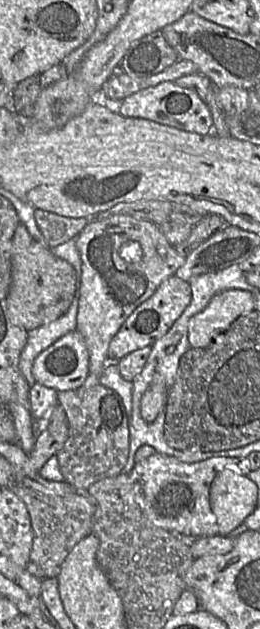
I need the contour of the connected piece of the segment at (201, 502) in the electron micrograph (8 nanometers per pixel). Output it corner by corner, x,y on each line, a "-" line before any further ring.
155,453
139,462
135,462
127,477
136,503
146,517
156,526
166,531
177,531
192,538
213,537
218,535
218,524
210,506
211,483
221,471
225,469
237,470
237,464
240,459
220,457
197,463
185,463
174,457

